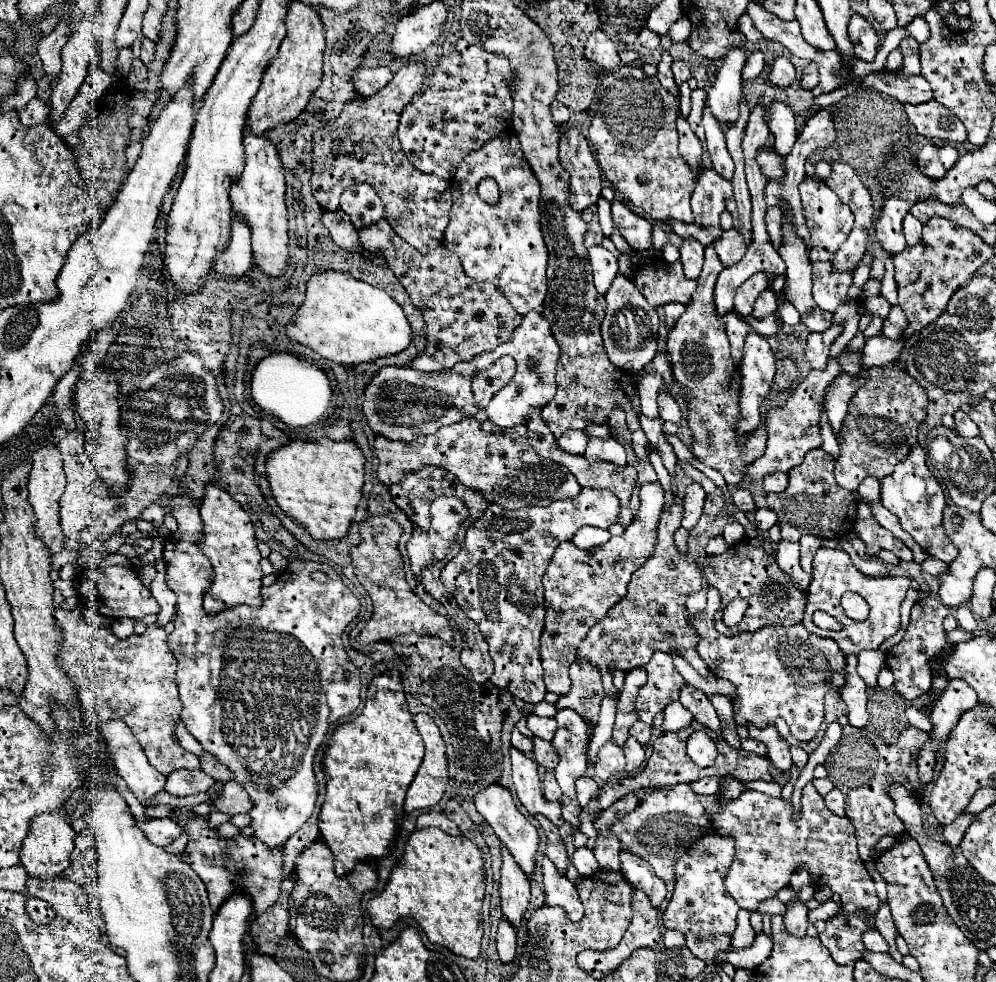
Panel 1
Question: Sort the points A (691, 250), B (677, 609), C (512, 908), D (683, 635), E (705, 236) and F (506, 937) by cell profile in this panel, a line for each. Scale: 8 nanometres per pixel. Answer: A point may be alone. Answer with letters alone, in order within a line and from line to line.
A
B D
C
E
F

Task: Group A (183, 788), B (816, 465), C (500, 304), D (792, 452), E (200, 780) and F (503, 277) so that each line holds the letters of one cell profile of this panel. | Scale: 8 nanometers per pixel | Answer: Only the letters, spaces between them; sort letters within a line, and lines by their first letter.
A E
B
C
D
F

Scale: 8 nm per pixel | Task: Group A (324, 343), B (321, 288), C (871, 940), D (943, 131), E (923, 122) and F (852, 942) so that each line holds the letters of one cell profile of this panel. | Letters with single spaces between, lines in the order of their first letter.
A B
C
D E
F

